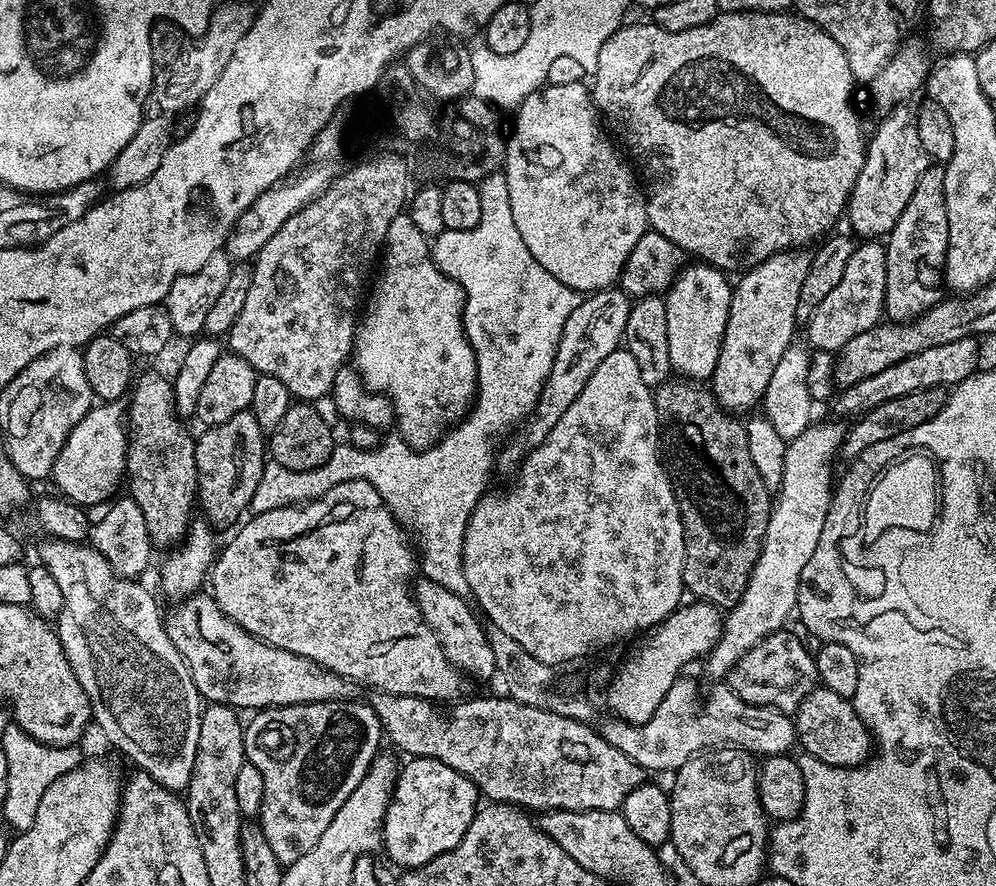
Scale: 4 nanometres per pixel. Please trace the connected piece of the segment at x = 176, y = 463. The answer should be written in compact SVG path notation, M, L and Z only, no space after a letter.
M148 372L135 381L131 396L132 401L126 404L126 486L132 491L131 499L142 510L149 539L157 549L168 550L187 537L193 519L192 504L194 508L198 500L196 442L193 433L184 429L185 421L176 414L169 377Z

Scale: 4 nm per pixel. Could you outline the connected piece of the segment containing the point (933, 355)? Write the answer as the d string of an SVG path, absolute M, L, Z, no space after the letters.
M972 338L946 342L946 346L930 346L930 350L922 350L922 354L914 354L910 358L902 358L902 362L894 362L886 370L878 374L870 374L870 378L862 378L862 382L854 382L843 389L844 392L835 397L836 412L840 416L859 417L869 412L874 406L882 406L882 402L890 402L890 398L902 398L902 394L914 394L914 390L923 388L939 388L955 386L977 371L976 359L980 352Z

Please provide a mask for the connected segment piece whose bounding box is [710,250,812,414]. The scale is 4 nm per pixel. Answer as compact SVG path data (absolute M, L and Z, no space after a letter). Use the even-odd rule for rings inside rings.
M804 250L779 252L766 258L758 266L747 269L735 281L730 302L730 314L726 322L726 334L722 338L722 346L718 354L718 366L714 366L714 374L710 381L710 391L725 410L733 414L747 413L761 403L766 394L766 386L770 386L770 377L774 375L774 366L782 359L782 354L794 343L792 336L798 331L796 311L798 310L798 290L802 290L802 281L810 270L811 255Z

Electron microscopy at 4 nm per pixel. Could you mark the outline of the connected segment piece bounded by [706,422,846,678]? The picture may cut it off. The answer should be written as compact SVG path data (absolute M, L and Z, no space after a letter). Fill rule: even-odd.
M816 422L798 434L798 438L788 441L786 470L782 470L782 482L774 496L756 565L742 598L723 617L719 642L706 657L710 675L727 677L746 650L770 634L781 631L786 616L796 612L800 575L802 570L806 570L806 562L810 562L810 554L814 554L818 538L822 538L822 526L826 526L826 518L832 511L832 459L837 459L845 431L845 425Z

